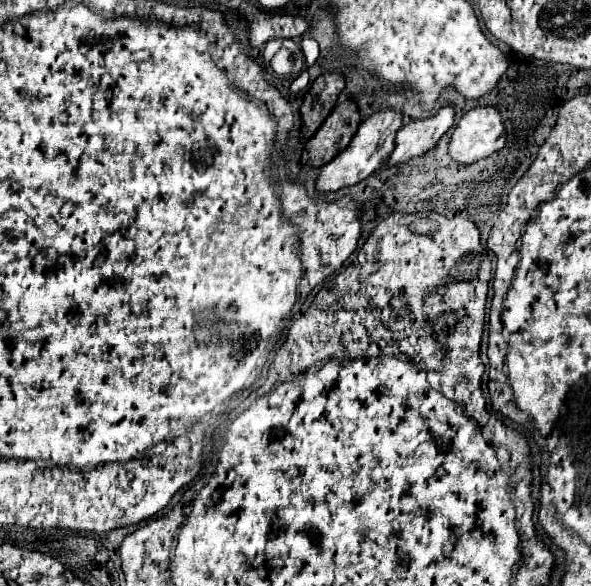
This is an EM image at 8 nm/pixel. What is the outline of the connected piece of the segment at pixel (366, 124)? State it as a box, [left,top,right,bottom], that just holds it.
[317,107,403,191]

